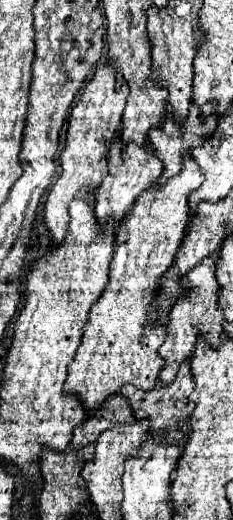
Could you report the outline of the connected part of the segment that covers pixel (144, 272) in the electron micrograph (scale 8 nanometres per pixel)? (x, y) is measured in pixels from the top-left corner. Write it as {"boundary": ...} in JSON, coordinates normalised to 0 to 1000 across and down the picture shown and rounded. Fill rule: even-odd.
{"boundary":[[[794,292],[777,335],[708,354],[657,350],[614,365],[502,442],[468,546],[391,588],[348,665],[296,700],[296,723],[270,742],[279,758],[313,758],[356,773],[373,800],[399,800],[399,788],[416,792],[451,765],[502,758],[528,738],[571,738],[605,750],[657,750],[674,738],[674,723],[700,712],[682,665],[708,650],[708,627],[631,623],[639,585],[674,565],[682,535],[725,519],[785,465],[811,431],[811,373],[863,354],[863,323]]]}

